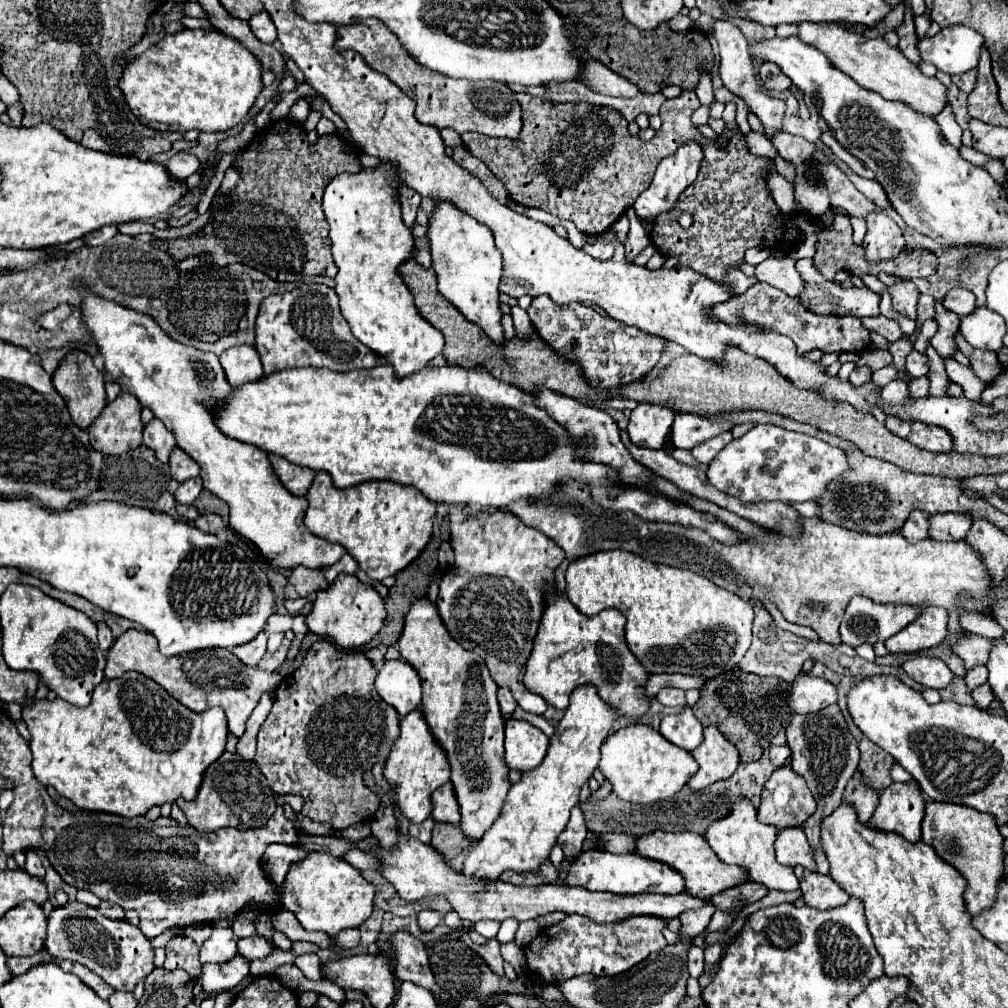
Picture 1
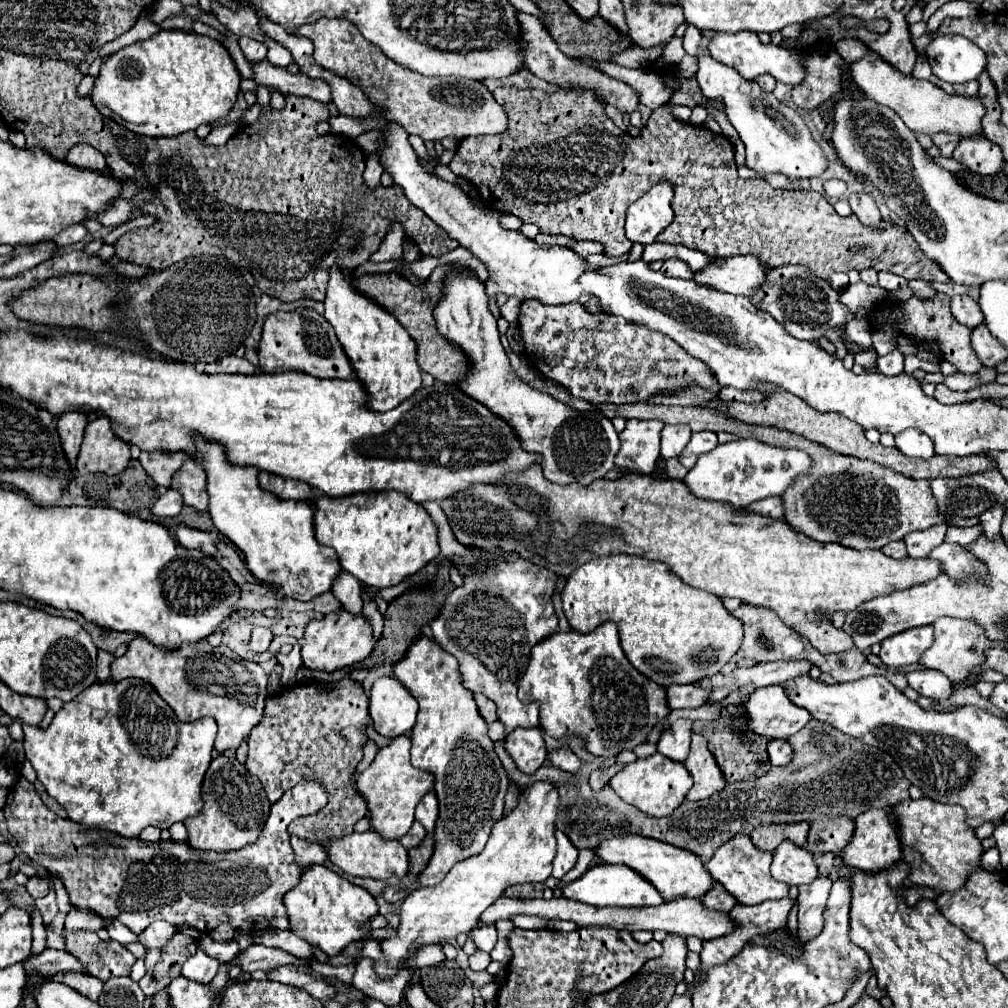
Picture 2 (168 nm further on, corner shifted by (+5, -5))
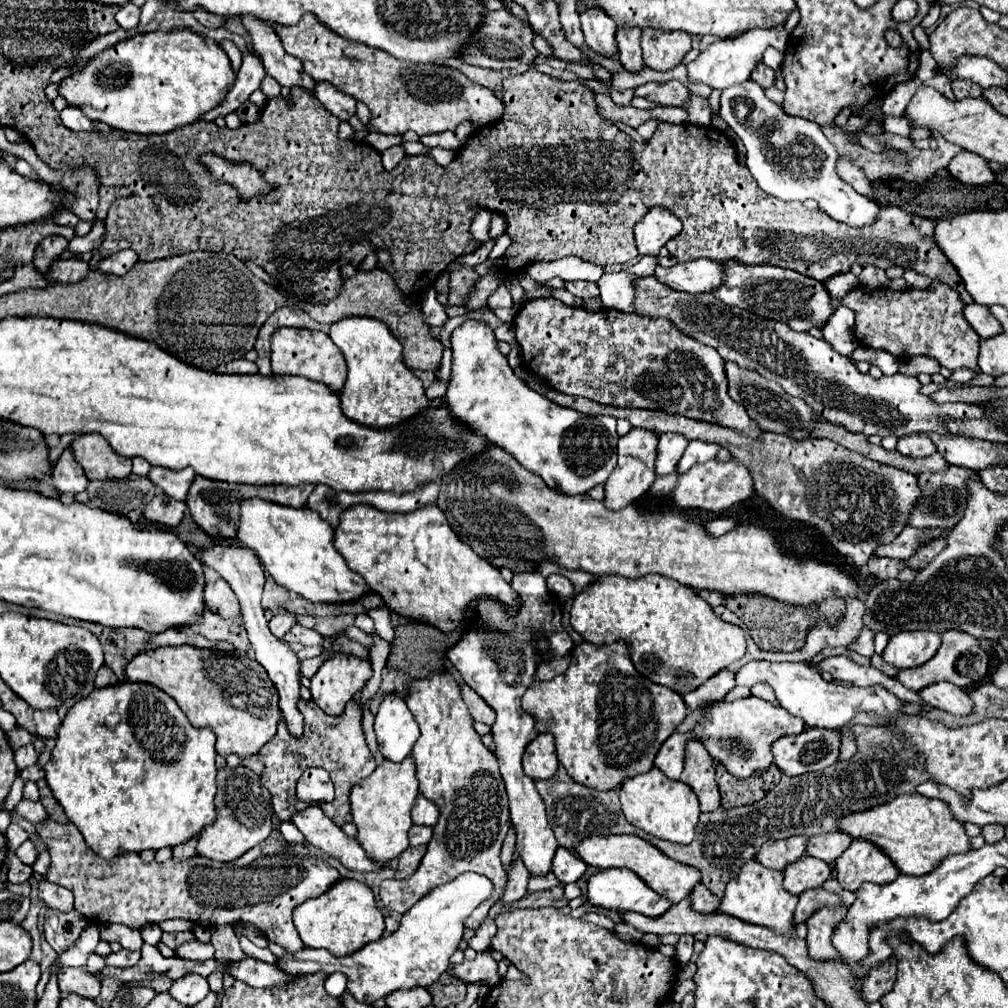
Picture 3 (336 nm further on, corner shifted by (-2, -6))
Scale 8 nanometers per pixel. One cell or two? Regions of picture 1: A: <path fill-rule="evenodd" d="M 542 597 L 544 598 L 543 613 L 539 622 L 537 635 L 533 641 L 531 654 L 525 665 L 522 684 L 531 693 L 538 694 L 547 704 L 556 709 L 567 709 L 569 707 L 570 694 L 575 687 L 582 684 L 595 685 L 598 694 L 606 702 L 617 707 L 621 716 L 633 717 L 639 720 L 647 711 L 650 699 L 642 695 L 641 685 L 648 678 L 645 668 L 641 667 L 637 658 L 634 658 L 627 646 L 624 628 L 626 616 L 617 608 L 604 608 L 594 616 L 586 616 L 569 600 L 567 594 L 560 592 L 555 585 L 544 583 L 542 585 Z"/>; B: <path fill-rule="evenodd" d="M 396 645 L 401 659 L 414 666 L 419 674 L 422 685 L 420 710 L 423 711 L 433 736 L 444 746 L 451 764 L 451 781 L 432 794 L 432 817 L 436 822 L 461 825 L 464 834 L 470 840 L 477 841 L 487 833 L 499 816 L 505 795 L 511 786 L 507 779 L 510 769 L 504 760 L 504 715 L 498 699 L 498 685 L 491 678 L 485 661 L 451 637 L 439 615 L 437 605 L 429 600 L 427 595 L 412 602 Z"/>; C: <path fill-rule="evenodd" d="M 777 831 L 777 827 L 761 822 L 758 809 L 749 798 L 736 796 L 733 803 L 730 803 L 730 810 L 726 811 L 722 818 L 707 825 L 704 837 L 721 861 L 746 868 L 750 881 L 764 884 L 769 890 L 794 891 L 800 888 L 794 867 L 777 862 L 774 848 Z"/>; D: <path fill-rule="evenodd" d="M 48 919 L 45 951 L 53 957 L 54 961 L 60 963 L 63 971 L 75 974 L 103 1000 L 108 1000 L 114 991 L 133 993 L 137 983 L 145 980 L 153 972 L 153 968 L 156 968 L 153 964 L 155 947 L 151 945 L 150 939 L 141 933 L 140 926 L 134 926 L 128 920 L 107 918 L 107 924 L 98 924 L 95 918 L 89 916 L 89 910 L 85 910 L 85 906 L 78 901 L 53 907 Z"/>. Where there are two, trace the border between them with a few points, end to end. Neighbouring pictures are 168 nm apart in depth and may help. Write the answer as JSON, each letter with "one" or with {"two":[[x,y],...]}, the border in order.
{"A":"one","B":{"two":[[451,781],[460,810],[460,824]]},"C":"one","D":{"two":[[59,962],[69,959],[82,963],[96,973],[113,991]]}}

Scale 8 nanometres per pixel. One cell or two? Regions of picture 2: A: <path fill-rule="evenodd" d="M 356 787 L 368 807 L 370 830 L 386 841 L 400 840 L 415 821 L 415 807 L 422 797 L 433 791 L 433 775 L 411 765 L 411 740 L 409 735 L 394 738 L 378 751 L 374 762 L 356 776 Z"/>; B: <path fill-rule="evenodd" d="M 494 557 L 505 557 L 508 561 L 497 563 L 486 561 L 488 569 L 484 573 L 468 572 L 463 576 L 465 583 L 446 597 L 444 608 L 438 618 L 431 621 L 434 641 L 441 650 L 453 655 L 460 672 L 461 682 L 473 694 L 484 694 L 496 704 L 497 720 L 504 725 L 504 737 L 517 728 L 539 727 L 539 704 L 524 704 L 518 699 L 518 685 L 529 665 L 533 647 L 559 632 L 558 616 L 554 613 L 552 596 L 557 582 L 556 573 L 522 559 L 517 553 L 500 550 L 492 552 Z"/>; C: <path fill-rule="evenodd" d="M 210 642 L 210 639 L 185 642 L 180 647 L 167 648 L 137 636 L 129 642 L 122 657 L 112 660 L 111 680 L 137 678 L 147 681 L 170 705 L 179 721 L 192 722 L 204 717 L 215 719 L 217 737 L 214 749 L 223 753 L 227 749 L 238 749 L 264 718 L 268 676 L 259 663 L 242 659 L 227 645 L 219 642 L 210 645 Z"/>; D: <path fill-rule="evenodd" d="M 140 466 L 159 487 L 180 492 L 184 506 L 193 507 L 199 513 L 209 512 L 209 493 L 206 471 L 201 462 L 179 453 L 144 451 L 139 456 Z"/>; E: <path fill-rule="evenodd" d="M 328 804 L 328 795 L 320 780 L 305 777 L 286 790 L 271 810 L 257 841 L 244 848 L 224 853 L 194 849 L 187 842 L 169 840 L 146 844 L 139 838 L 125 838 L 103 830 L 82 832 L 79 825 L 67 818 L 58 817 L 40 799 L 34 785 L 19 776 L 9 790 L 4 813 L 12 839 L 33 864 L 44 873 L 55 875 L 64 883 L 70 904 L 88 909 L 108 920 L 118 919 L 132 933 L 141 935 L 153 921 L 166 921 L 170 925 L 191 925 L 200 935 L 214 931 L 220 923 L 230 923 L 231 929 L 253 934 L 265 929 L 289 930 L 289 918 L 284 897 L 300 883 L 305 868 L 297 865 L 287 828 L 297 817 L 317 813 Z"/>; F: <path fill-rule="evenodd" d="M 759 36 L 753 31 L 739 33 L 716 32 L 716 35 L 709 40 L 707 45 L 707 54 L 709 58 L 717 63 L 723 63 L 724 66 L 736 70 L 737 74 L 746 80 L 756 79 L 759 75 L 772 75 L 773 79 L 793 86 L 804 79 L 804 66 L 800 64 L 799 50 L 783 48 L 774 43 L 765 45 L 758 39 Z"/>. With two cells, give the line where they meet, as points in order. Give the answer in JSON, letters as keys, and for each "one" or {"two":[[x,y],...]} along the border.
{"A":"one","B":"one","C":"one","D":{"two":[[187,458],[171,477],[171,487]]},"E":"one","F":"one"}

